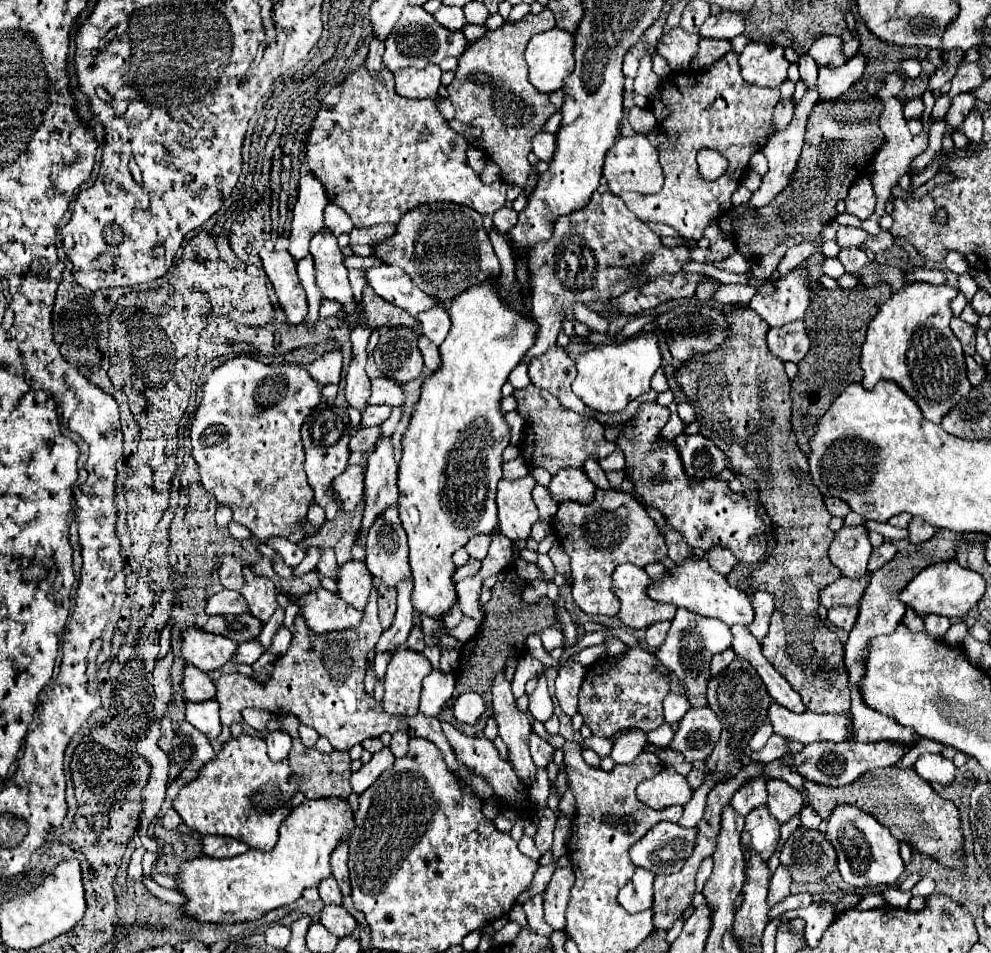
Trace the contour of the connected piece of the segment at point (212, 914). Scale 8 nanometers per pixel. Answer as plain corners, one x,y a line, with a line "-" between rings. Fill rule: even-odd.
323,797
305,799
295,807
279,827
277,845
267,851
247,851
229,859
197,857
183,863
177,881
179,891
187,895
185,911
205,923
253,921
265,913
295,903
305,889
333,875
329,859
341,841
349,841
355,829
355,817
345,799

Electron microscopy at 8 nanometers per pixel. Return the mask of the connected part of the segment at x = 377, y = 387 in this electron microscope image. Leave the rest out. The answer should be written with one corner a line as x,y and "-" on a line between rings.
377,377
371,379
371,397
369,397
369,405
403,405
405,401
405,391
403,387
391,379
391,377

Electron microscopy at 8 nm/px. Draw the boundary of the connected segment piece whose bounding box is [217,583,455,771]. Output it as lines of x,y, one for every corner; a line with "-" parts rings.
377,585
371,591
367,609
363,611
363,621
355,629
333,631
333,633
311,633
301,615
295,617
295,635
291,647
285,655
275,661
275,671
267,683
257,683
253,677
231,673
217,679
217,701
221,711
221,723
231,727
233,723
243,723
241,711
247,707
263,709
275,715
293,713
307,727
313,727
319,735
327,737
333,749
349,751
355,743
361,743
369,737
379,737
389,731
407,731
411,737
425,737
437,745
447,767
455,771
455,755
451,755
451,745
447,743
441,723
437,717
427,717
417,713
413,717
389,715
383,709
383,703
377,701
363,689
365,661
367,653
377,645
383,627
377,615

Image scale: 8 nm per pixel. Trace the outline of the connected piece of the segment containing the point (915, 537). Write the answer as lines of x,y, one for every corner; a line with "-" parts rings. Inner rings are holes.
913,517
911,519
911,523
909,523
909,541
911,543
925,543
925,541
929,541
931,537
935,535
935,527
931,527
931,525
927,525
923,519
919,519
919,517

